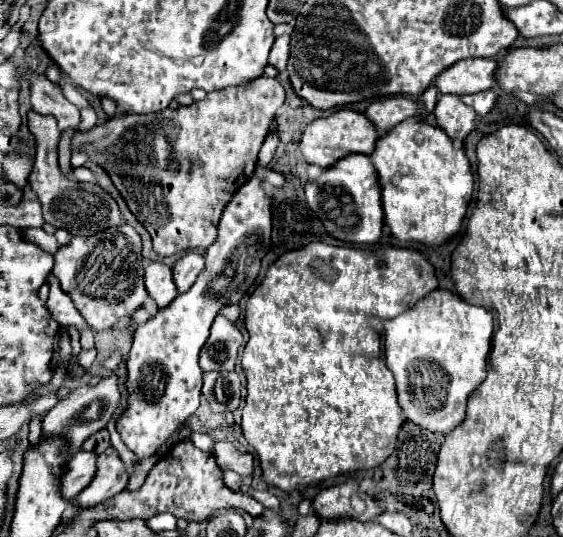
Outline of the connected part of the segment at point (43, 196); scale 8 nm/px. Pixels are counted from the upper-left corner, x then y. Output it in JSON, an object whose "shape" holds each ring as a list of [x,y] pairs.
{"shape":[[[29,110],[27,118],[29,118],[29,130],[35,134],[35,140],[37,140],[37,158],[35,158],[35,166],[29,174],[29,184],[43,206],[45,222],[53,224],[55,228],[65,228],[71,234],[81,234],[81,236],[91,236],[91,234],[97,234],[111,226],[119,226],[121,224],[119,206],[101,186],[71,180],[61,172],[61,168],[57,164],[59,128],[57,128],[55,118],[41,116],[33,110]]]}

